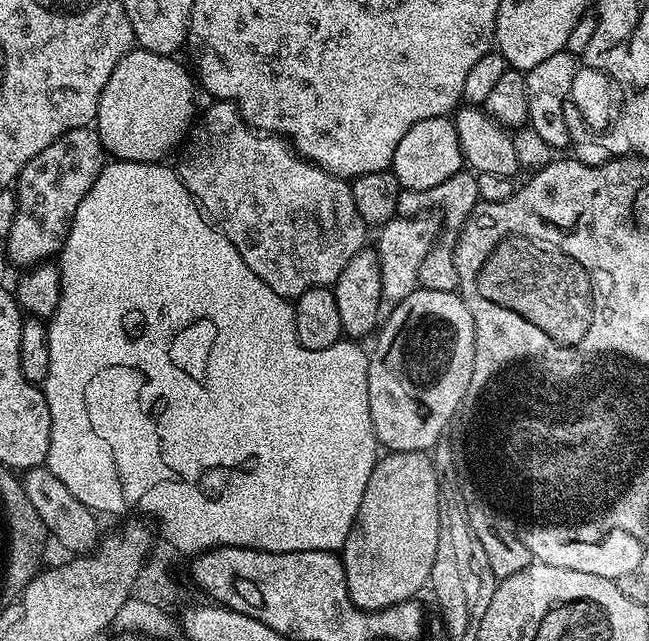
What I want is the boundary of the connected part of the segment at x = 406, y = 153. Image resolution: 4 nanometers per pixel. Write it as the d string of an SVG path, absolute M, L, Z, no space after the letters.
M439 116L425 118L415 126L410 126L410 130L406 130L402 142L398 142L398 150L394 150L390 171L398 178L401 189L429 192L434 186L442 186L464 167L464 155L458 142L456 125L448 116Z

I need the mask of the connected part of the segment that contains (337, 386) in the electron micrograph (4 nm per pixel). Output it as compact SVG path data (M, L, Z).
M113 159L105 163L104 169L98 174L94 186L82 198L78 210L72 219L72 228L64 239L64 247L58 256L58 267L60 269L60 301L56 307L56 313L47 321L48 337L50 338L50 366L42 385L42 391L46 402L50 406L50 450L46 467L82 502L86 507L95 510L97 513L109 512L112 516L123 517L125 514L143 514L145 517L157 516L161 520L158 532L165 536L174 547L180 552L187 554L199 554L207 552L209 548L215 548L221 544L226 546L238 546L239 548L257 548L260 552L305 552L306 550L318 550L319 552L336 552L343 549L346 538L352 529L352 523L356 520L358 506L362 506L362 494L366 494L366 482L370 482L370 474L376 469L378 459L378 441L374 434L374 426L370 418L370 398L368 397L368 357L369 353L359 348L359 343L348 338L341 338L334 346L326 350L306 350L298 342L296 337L296 310L283 296L274 294L262 278L258 278L242 262L236 247L227 240L220 232L220 229L213 226L206 219L201 207L186 190L186 186L180 181L180 174L175 167L167 163L157 162L147 164L146 162L130 162L129 160Z

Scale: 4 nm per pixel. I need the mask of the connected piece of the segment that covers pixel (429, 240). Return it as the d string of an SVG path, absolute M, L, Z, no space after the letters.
M422 214L416 218L396 217L390 222L381 225L379 229L378 242L375 246L379 258L379 273L381 275L382 287L381 297L378 300L377 317L380 324L389 320L390 314L394 312L398 304L414 292L418 286L418 266L432 247L438 230L437 222Z

